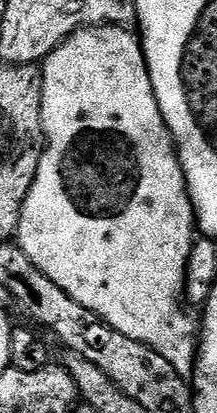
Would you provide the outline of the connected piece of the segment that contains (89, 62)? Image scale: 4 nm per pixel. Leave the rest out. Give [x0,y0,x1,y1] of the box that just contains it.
[17,26,201,377]

